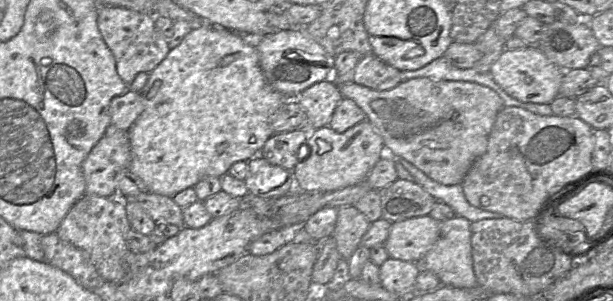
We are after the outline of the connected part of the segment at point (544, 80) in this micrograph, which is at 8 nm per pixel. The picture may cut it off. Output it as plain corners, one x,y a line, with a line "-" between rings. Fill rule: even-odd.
537,46
504,49
490,69
493,80
512,98
523,103
550,104
559,96
565,70
552,63

